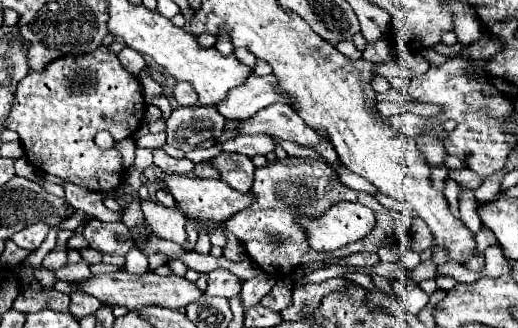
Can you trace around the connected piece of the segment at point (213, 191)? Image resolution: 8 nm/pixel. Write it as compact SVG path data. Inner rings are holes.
M167 175L165 185L167 185L169 193L173 195L173 199L181 205L183 213L189 215L191 219L195 219L197 227L199 227L199 219L207 221L207 227L205 227L207 231L221 225L233 213L251 207L251 203L255 201L253 191L247 191L247 193L235 191L233 187L229 187L229 183L225 183L221 179L199 179L199 177L187 177L187 175Z

